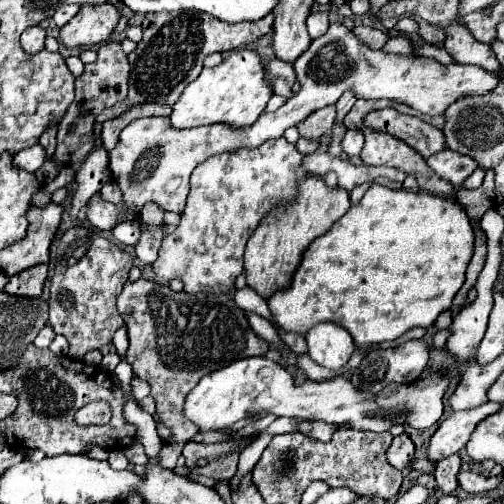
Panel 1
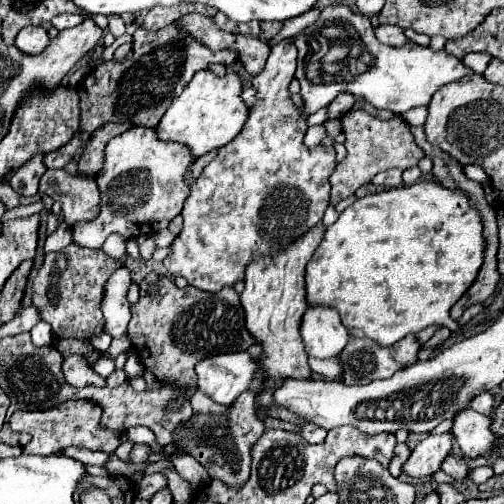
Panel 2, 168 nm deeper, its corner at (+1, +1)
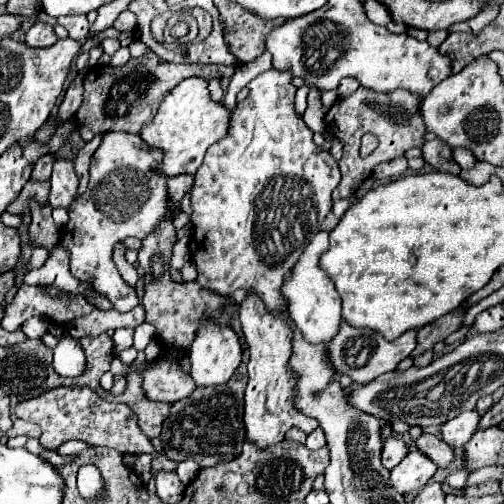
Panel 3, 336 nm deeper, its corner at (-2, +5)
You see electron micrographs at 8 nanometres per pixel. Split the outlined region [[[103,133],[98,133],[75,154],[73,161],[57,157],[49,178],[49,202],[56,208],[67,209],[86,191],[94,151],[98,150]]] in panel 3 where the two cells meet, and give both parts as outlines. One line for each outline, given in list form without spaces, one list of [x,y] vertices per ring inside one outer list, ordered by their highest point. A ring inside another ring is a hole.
[[[98,133],[94,136],[94,139],[90,140],[90,142],[86,142],[85,145],[75,154],[73,159],[76,175],[80,182],[79,195],[82,195],[87,189],[92,155],[94,155],[94,151],[98,150],[100,147],[102,136],[103,133]]]
[[[57,157],[49,184],[51,184],[49,202],[53,208],[60,206],[67,209],[73,202],[77,201],[80,182],[73,161]]]

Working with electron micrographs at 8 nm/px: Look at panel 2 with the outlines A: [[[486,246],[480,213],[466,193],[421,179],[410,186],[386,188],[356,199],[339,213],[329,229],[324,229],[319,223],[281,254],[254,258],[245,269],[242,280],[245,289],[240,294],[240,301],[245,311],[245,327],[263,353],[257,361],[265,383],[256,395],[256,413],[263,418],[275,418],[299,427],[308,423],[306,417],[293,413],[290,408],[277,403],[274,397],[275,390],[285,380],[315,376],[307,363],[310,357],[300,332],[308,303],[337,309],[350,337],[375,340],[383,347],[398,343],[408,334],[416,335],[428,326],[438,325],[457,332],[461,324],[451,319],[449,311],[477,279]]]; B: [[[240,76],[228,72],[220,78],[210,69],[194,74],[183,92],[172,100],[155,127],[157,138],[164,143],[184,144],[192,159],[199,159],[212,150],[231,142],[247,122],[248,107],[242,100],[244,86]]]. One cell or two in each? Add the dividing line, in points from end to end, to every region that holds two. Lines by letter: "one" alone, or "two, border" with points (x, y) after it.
A: two, border (326, 229), (305, 267), (305, 296), (308, 302)
B: one

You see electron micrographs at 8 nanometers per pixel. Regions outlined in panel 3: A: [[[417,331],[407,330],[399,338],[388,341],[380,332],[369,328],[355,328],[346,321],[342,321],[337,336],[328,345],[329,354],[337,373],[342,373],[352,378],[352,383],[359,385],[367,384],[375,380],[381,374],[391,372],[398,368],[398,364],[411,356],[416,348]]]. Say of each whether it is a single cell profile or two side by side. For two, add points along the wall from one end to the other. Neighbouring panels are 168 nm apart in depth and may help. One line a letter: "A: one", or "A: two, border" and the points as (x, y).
A: one

